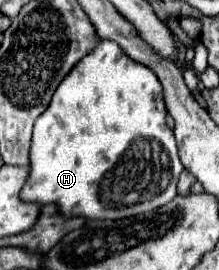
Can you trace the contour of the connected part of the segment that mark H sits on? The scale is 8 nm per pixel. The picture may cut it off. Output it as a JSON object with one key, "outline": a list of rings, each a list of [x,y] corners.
{"outline":[[[102,40],[88,54],[88,58],[82,58],[72,68],[72,72],[58,86],[50,106],[44,110],[44,114],[40,114],[40,118],[36,118],[34,132],[32,132],[32,146],[30,146],[30,176],[28,176],[28,182],[24,184],[24,188],[20,190],[20,198],[24,198],[26,202],[42,204],[42,206],[44,204],[56,204],[64,218],[80,216],[84,220],[120,220],[120,218],[130,218],[130,216],[152,212],[152,210],[160,208],[162,204],[170,202],[176,196],[176,184],[178,184],[178,176],[180,176],[182,170],[184,170],[184,166],[182,166],[178,152],[176,152],[174,134],[166,126],[166,106],[164,106],[162,86],[160,86],[158,78],[154,76],[152,70],[148,70],[146,66],[136,64],[132,58],[128,58],[116,42]]]}

